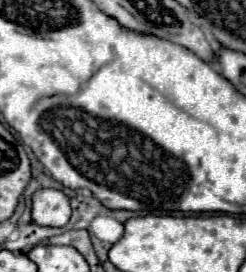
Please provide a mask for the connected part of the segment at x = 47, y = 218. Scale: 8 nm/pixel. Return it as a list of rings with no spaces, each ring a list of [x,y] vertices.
[[[42,188],[32,198],[32,220],[40,226],[66,226],[70,220],[70,198],[54,188]]]

